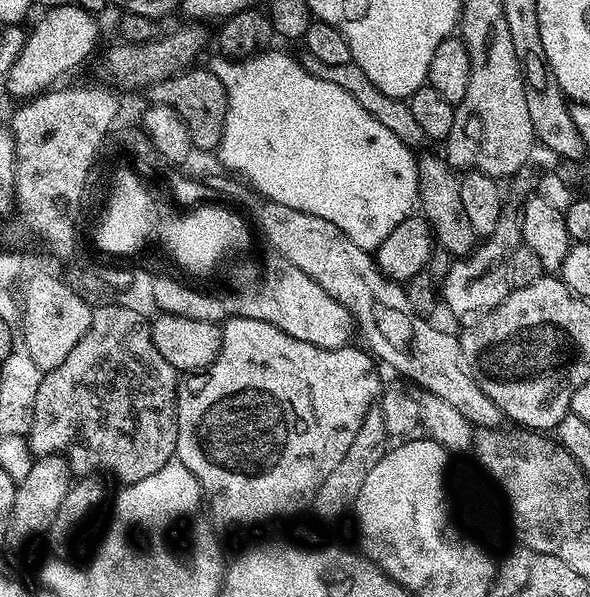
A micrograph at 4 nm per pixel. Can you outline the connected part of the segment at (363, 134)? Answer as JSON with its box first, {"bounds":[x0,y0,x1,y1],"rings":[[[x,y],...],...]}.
{"bounds":[210,51,420,250],"rings":[[[261,51],[260,55],[251,56],[249,60],[231,61],[227,58],[216,58],[216,61],[210,64],[210,71],[220,79],[228,95],[228,113],[218,149],[221,162],[242,172],[264,195],[265,201],[290,206],[294,210],[314,214],[318,218],[326,218],[326,222],[334,222],[334,226],[338,226],[338,230],[342,230],[342,234],[346,234],[346,238],[350,238],[350,242],[358,242],[358,246],[369,250],[379,248],[381,242],[386,238],[386,234],[390,234],[390,230],[394,230],[394,226],[398,226],[398,222],[413,215],[414,209],[417,207],[420,187],[416,177],[417,157],[412,156],[413,149],[409,145],[403,144],[394,134],[390,134],[390,130],[386,130],[386,126],[382,126],[382,122],[378,122],[378,118],[374,118],[369,112],[362,110],[362,106],[358,106],[358,102],[354,102],[354,98],[350,98],[350,94],[346,94],[346,90],[342,90],[342,86],[334,86],[334,82],[322,82],[322,78],[314,78],[314,74],[305,71],[294,56],[292,58],[284,52],[272,51]]]}

